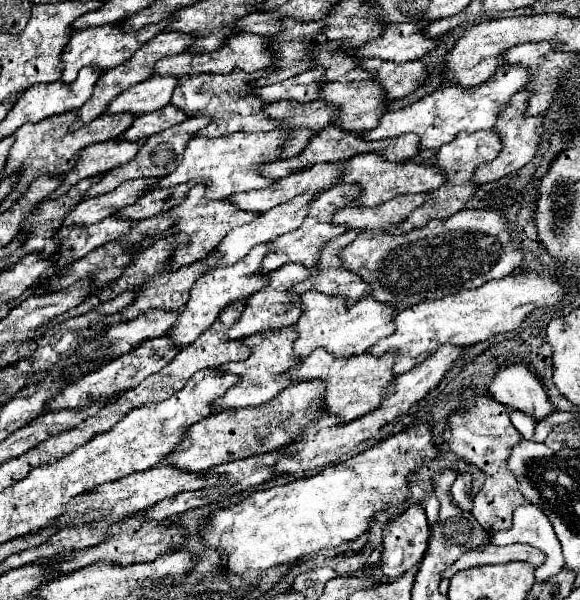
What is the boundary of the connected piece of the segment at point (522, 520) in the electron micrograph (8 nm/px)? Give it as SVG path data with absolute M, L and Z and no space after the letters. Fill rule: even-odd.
M531 503L521 505L513 513L513 527L491 537L495 545L509 545L509 543L527 543L537 547L545 553L545 563L535 571L537 581L547 581L563 567L561 545L555 537L555 531L543 511Z

